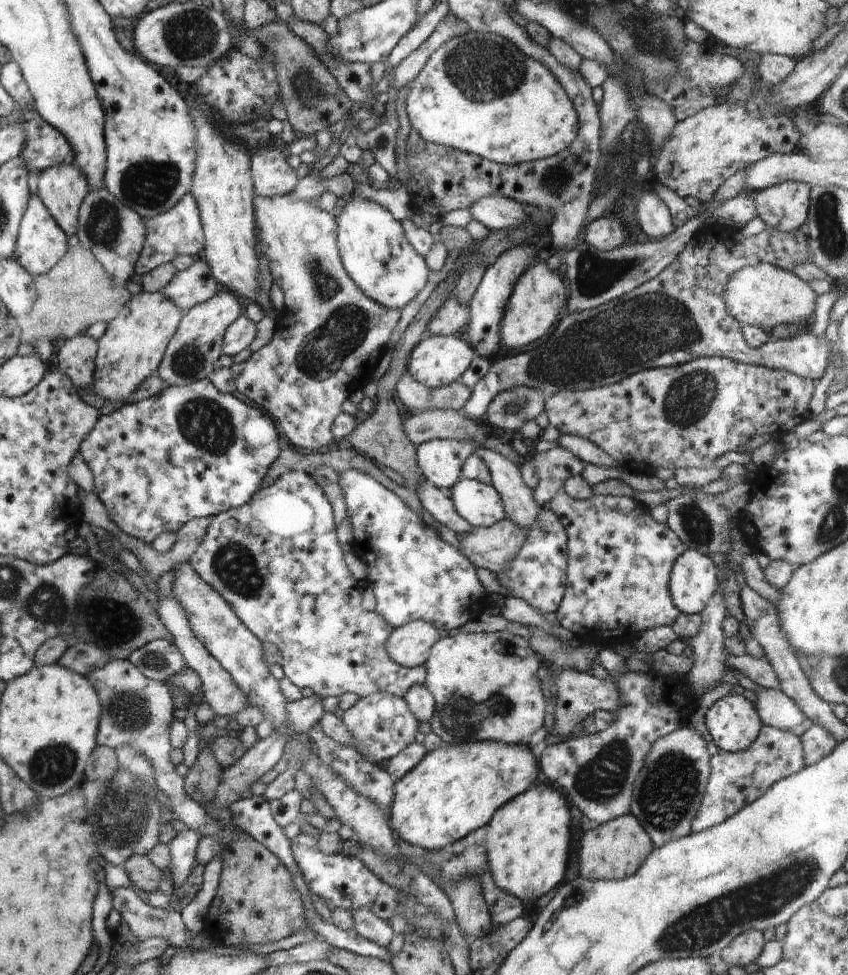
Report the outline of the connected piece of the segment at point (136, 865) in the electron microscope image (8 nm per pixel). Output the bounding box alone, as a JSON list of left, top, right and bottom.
[122,855,163,894]

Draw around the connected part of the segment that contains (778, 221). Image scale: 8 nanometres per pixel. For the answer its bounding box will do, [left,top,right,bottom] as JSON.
[753,181,812,232]

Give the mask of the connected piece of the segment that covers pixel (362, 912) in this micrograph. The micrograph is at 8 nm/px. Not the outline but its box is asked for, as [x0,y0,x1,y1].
[352,908,394,949]

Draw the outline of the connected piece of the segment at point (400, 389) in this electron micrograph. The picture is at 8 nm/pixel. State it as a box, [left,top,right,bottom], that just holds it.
[395,372,471,412]

